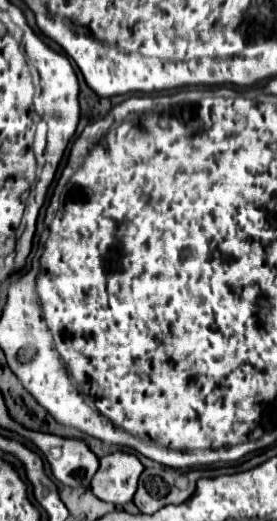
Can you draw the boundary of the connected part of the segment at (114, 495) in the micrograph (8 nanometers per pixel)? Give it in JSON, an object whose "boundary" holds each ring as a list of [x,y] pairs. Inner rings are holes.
{"boundary":[[[113,452],[101,458],[101,466],[91,480],[91,490],[97,498],[111,504],[127,504],[137,490],[143,464],[127,452]]]}

